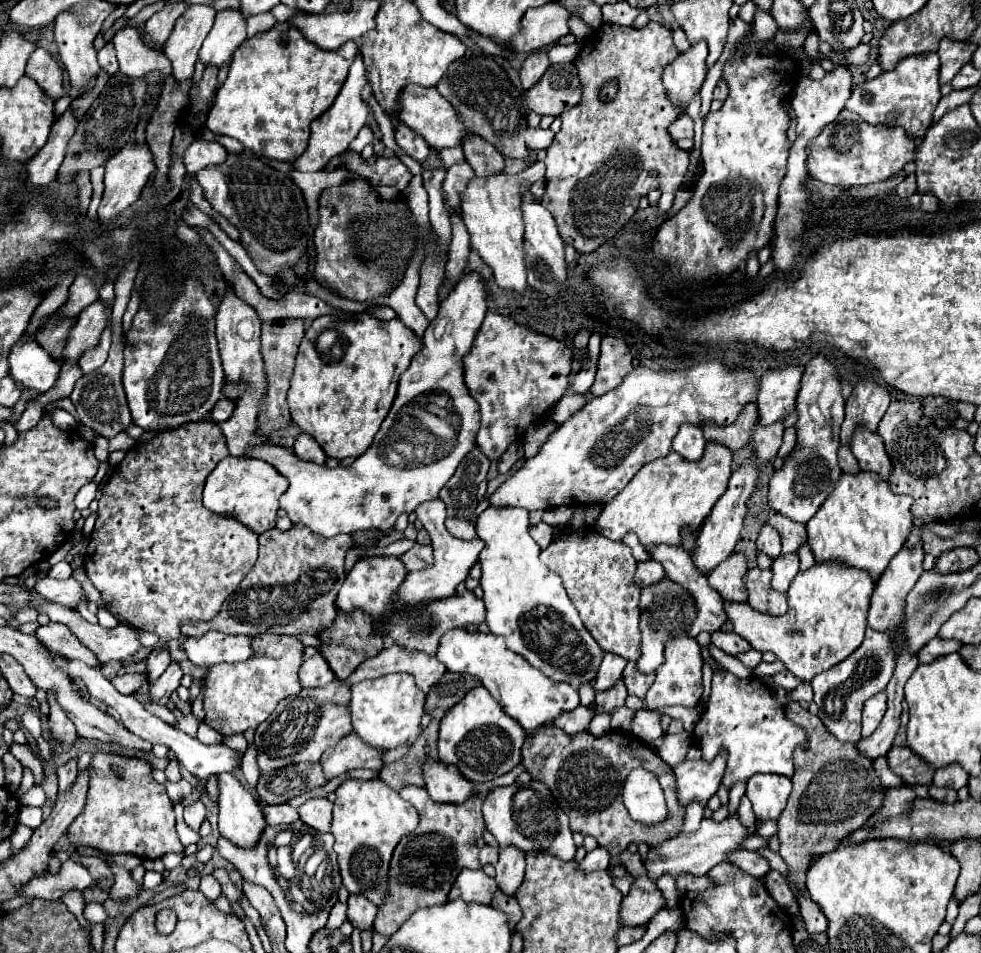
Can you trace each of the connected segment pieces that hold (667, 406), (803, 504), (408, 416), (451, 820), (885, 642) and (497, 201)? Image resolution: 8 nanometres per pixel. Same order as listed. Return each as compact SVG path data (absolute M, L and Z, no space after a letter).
M718 359L698 363L682 371L652 371L644 365L638 365L622 379L616 389L608 391L602 397L594 397L580 411L558 425L558 429L540 447L538 455L526 459L524 467L516 471L496 493L490 495L490 505L524 507L528 511L546 511L560 505L604 505L626 487L626 483L640 471L642 465L672 451L672 437L682 423L700 425L712 421L720 427L730 425L740 415L742 407L756 399L758 387L760 381L754 369L732 369Z
M818 355L806 365L806 371L802 375L802 387L796 399L796 409L800 413L796 423L800 449L794 451L792 457L784 463L782 471L776 471L770 479L768 503L776 513L796 523L808 523L842 473L836 461L836 451L840 445L838 431L844 421L844 399L840 393L838 371L826 357Z
M478 273L464 275L454 287L452 295L440 303L440 311L430 323L422 337L422 351L412 357L410 367L400 375L398 393L394 405L384 419L380 431L376 433L372 445L348 467L326 467L314 465L308 461L300 461L292 451L278 445L256 445L246 449L246 457L262 459L280 475L288 479L288 489L280 497L280 507L288 513L292 523L302 523L310 527L314 533L322 537L334 537L340 533L354 533L376 527L384 533L390 531L398 515L412 513L422 501L430 501L438 497L438 489L446 485L446 481L454 475L462 457L474 449L476 433L478 433L478 403L470 397L464 377L462 377L462 357L468 353L472 339L478 327L484 321L486 313L486 287L480 281Z
M406 785L400 791L400 797L412 803L420 815L420 825L404 835L390 861L390 875L388 875L388 893L378 907L374 919L374 931L380 935L392 935L410 913L422 907L434 907L448 901L448 891L456 881L462 867L480 869L478 861L478 847L476 839L482 835L482 801L474 795L470 801L462 805L446 805L434 803L428 797L424 787Z
M866 629L866 637L862 645L842 663L830 667L826 673L820 673L812 679L814 703L818 705L818 717L826 725L826 729L838 737L840 741L858 741L860 739L860 711L868 697L886 689L892 671L894 671L894 655L896 649L892 641L874 629Z
M536 161L518 175L492 175L474 177L468 189L462 191L462 221L470 233L470 245L478 251L482 261L492 269L498 287L514 293L526 293L530 287L526 283L524 267L524 221L522 221L522 195L530 185L544 177L544 163Z

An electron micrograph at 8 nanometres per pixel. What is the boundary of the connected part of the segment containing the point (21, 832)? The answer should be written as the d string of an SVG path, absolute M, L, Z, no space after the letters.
M18 825L18 829L14 829L14 833L10 837L10 841L12 841L12 853L20 851L30 837L32 837L32 829L26 827L26 825Z

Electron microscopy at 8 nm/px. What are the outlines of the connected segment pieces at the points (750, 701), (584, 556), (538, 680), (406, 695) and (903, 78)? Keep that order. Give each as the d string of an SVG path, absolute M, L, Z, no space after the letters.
M716 669L708 709L696 723L694 741L702 749L702 759L706 761L712 761L722 747L728 751L728 765L722 783L732 787L736 781L748 781L756 773L792 777L794 747L804 743L806 737L798 725L786 719L784 707L772 699L770 689L762 681L756 677L738 679L726 669Z
M580 529L564 533L554 539L542 553L540 561L562 577L564 589L580 613L582 623L590 629L590 635L604 651L622 655L628 661L638 659L638 597L640 587L634 585L636 559L630 553L630 547L622 541L606 539L594 529Z
M450 629L440 637L436 659L446 665L448 671L470 673L482 681L482 685L494 695L502 709L514 717L524 729L536 729L556 719L564 711L572 711L580 705L578 693L572 685L550 681L540 669L534 669L522 655L510 651L506 641L492 633L470 633L466 629Z
M390 673L390 675L378 677L378 679L366 679L366 681L352 685L350 693L352 693L352 697L350 697L350 703L348 703L348 711L350 711L350 717L352 717L352 729L366 745L370 745L378 751L394 751L402 745L414 745L416 743L416 739L422 733L420 719L424 715L426 695L418 689L414 677L410 677L408 673Z
M938 53L904 57L896 65L896 69L884 71L876 79L854 85L852 95L846 101L846 109L858 113L864 121L872 125L902 127L910 137L924 137L932 123L932 113L942 97L938 71L940 71Z

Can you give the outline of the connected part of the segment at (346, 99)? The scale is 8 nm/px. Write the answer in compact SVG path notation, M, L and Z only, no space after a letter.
M358 55L356 61L350 67L348 79L346 79L342 91L338 93L336 101L332 103L332 107L326 113L322 113L322 117L318 117L318 119L312 121L312 133L310 133L308 147L306 147L306 151L298 159L292 161L292 167L296 171L310 171L310 173L322 171L326 167L326 163L334 155L340 155L340 153L344 153L348 149L348 145L354 141L354 137L358 135L358 131L366 125L368 107L366 107L366 103L360 97L360 91L362 91L364 85L366 85L366 67L362 63L362 57Z

